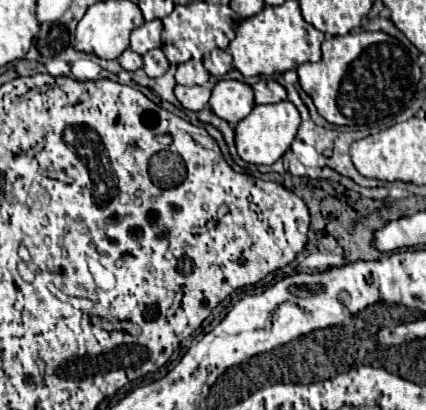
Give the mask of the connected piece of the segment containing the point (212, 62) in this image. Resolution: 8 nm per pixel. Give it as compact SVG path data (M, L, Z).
M213 50L203 61L210 75L222 76L233 69L232 56L224 50Z

